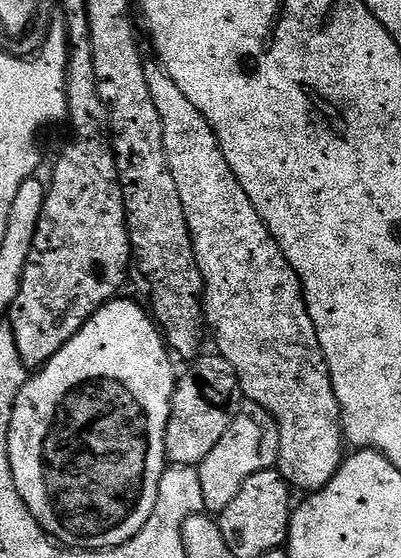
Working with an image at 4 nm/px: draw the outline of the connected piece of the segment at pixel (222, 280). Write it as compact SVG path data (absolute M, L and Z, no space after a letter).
M146 61L145 75L155 112L159 112L159 120L163 124L163 148L169 171L175 180L175 188L179 188L179 200L183 200L197 267L205 281L205 321L212 341L213 338L217 341L216 353L231 364L242 395L252 405L264 408L277 421L279 456L276 469L281 471L290 487L297 489L298 486L304 492L321 490L337 475L343 461L341 413L315 324L305 307L301 282L263 224L259 212L255 212L247 192L243 192L239 180L231 172L219 140L203 112L199 112L199 108L195 108L183 92L179 92L179 86L171 80L160 62Z

